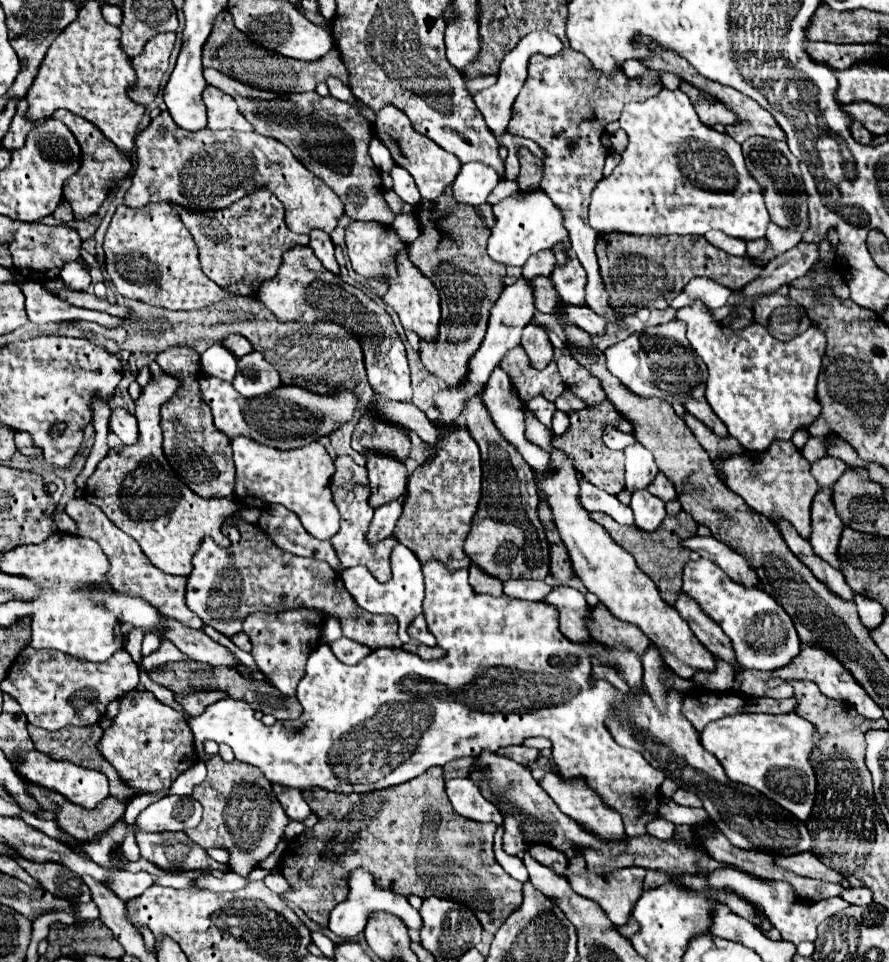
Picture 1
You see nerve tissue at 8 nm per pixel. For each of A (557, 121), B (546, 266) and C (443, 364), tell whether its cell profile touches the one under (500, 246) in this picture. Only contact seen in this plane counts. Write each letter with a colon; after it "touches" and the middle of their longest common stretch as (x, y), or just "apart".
A: touches (563, 215)
B: touches (535, 253)
C: touches (486, 247)

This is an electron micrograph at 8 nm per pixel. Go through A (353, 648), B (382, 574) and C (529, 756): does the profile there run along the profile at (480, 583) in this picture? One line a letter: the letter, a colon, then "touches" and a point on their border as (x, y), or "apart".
A: apart
B: apart
C: apart

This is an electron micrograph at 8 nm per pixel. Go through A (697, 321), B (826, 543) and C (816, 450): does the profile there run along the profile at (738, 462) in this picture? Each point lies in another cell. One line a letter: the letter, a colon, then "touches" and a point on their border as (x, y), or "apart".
A: touches (778, 439)
B: touches (810, 513)
C: touches (805, 457)

